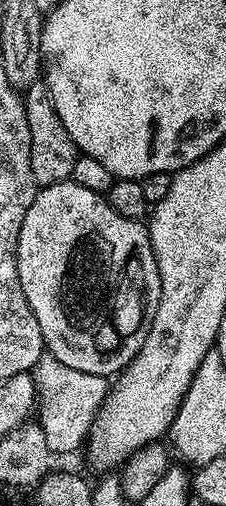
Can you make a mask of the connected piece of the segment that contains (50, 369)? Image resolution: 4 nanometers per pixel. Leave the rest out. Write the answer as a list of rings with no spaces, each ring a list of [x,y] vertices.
[[[48,353],[36,363],[31,374],[38,396],[37,422],[43,429],[47,449],[50,449],[54,456],[61,457],[75,452],[80,445],[82,448],[89,436],[97,410],[105,402],[110,390],[108,378],[68,368]]]

